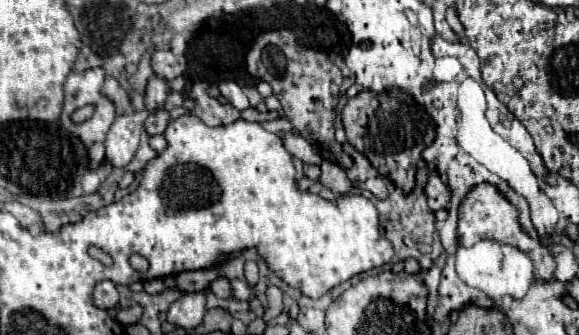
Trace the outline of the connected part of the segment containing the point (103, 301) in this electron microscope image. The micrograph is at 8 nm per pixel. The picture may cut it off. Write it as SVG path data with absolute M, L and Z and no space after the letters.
M104 280L104 282L98 282L96 288L94 288L94 304L102 310L110 310L110 308L116 308L118 306L118 290L116 290L116 284L110 282L110 280Z

